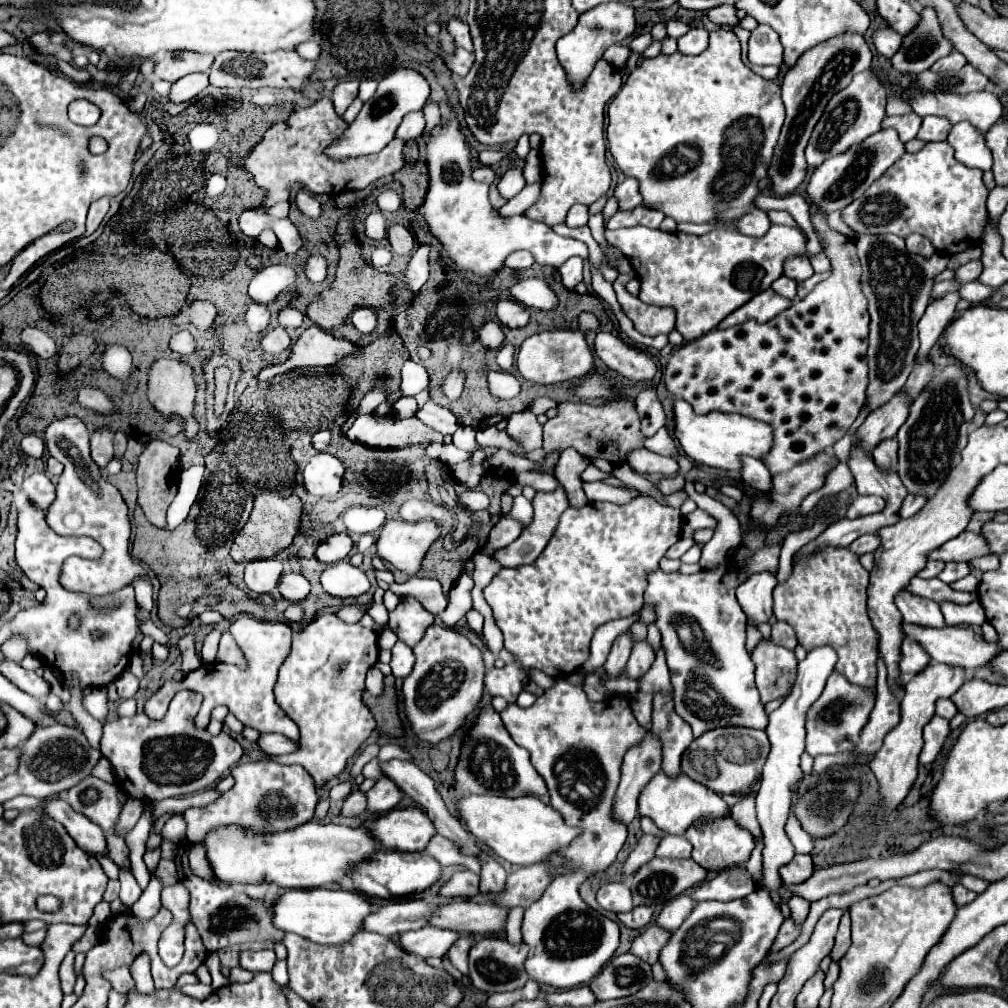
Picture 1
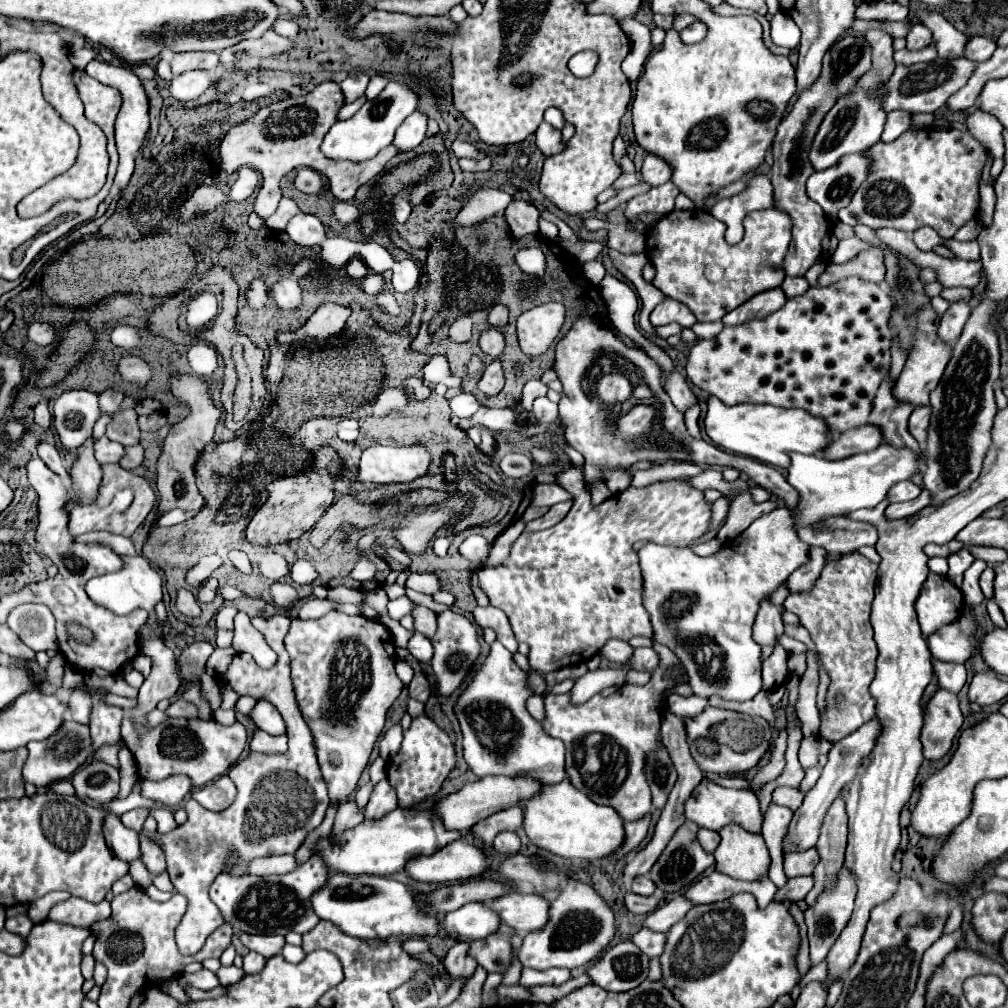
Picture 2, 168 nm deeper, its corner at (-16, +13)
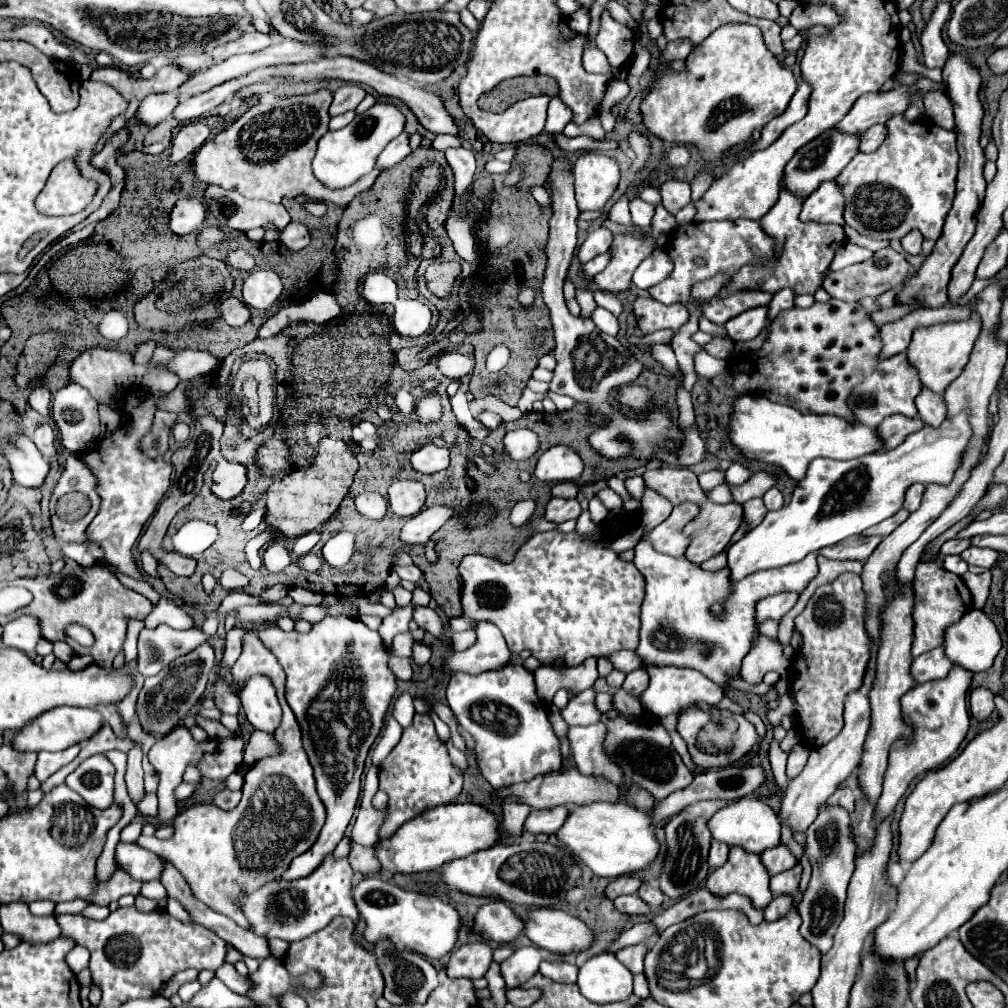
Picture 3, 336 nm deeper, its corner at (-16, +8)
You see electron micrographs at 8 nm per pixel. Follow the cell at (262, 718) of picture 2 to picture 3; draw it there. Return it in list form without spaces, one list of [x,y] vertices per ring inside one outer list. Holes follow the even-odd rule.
[[[252,675],[240,691],[240,701],[254,729],[274,733],[282,719],[276,689],[266,675]]]

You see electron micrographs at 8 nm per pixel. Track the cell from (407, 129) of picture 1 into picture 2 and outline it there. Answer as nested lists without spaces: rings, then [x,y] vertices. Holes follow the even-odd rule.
[[[414,112],[410,114],[402,126],[398,128],[396,132],[396,138],[394,138],[394,144],[406,152],[406,150],[412,150],[416,148],[424,138],[426,138],[426,124],[428,124],[428,116],[424,112]]]

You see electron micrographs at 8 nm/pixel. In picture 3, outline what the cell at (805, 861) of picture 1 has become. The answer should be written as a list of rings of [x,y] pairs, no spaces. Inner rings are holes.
[[[796,865],[776,877],[770,879],[770,889],[772,889],[772,895],[778,897],[778,895],[792,895],[798,891],[798,883],[800,883],[800,873],[802,873],[802,867]]]

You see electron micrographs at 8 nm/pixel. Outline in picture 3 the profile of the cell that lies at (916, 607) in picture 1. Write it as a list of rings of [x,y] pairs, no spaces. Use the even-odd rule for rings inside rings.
[[[920,563],[914,581],[914,643],[912,657],[918,657],[944,643],[944,633],[948,625],[960,621],[960,617],[972,609],[972,595],[962,581],[962,577],[946,571],[936,563]]]

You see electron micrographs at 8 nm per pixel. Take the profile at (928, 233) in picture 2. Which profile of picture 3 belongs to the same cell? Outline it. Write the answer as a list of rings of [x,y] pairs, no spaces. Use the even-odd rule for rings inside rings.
[[[916,229],[910,231],[906,237],[900,239],[902,249],[904,249],[906,253],[910,253],[910,255],[918,255],[918,253],[922,251],[922,241],[924,241],[924,237],[922,237]]]

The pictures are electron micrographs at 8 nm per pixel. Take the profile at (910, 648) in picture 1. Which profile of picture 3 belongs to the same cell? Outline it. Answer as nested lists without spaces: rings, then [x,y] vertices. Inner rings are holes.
[[[972,609],[956,625],[948,627],[944,647],[946,647],[948,659],[952,663],[958,663],[958,665],[962,665],[964,669],[968,669],[972,673],[978,673],[978,671],[986,671],[986,669],[992,667],[994,657],[1002,649],[1002,639],[1000,639],[1000,633],[998,633],[994,621],[984,611]]]

